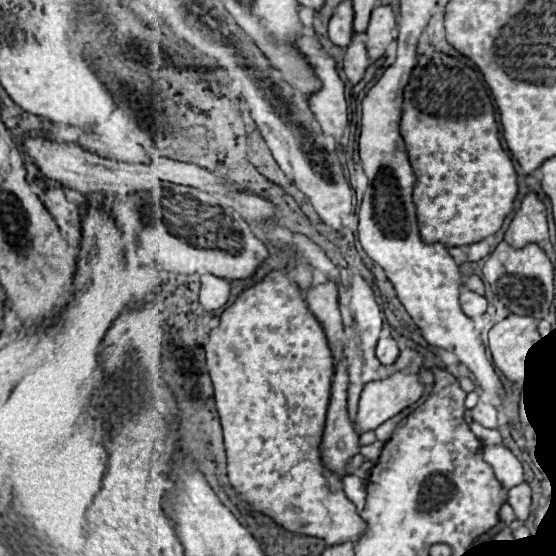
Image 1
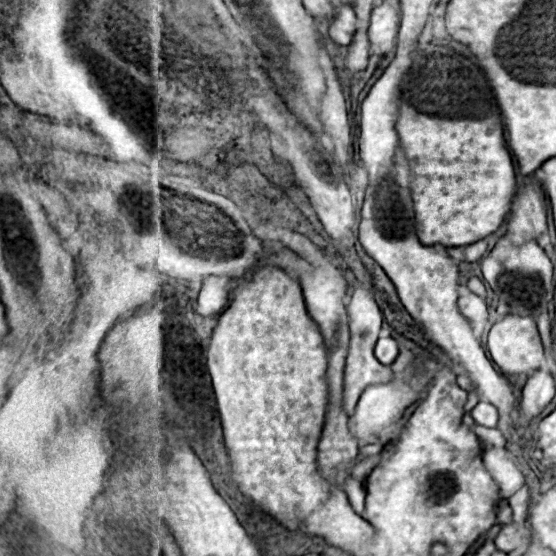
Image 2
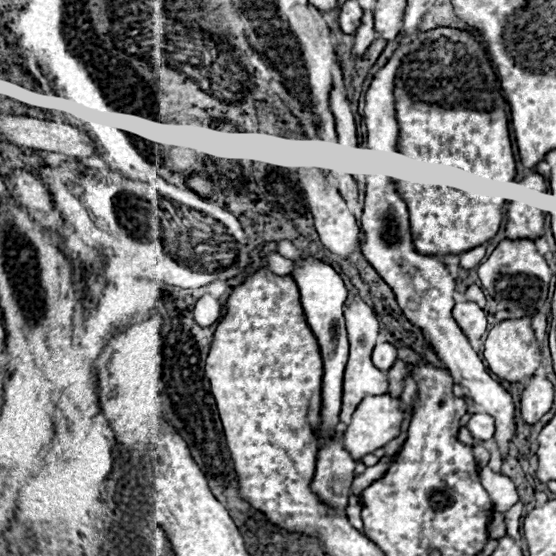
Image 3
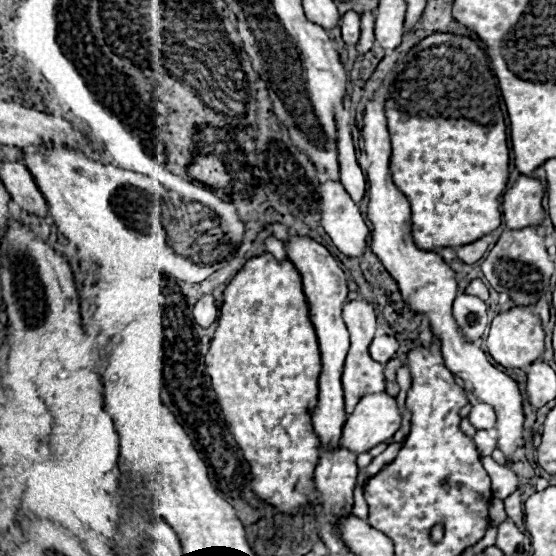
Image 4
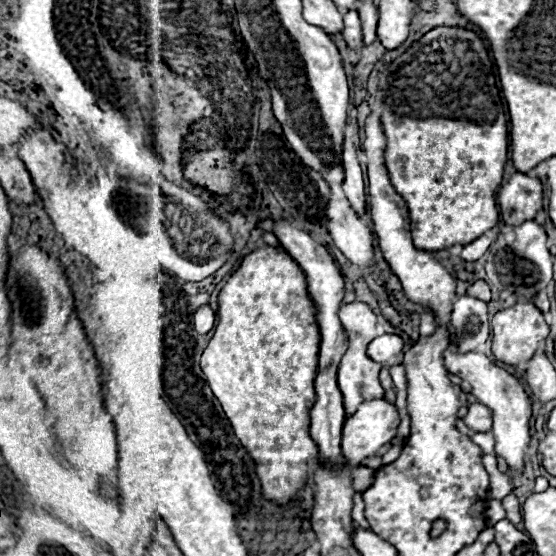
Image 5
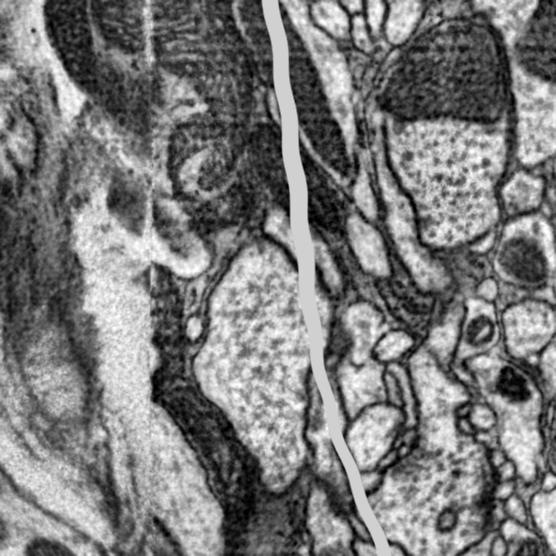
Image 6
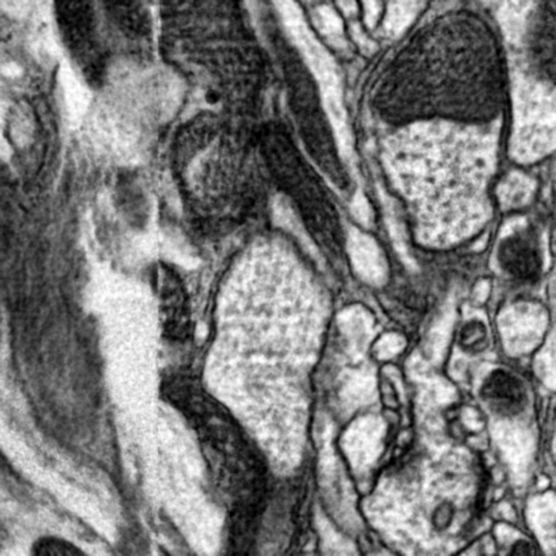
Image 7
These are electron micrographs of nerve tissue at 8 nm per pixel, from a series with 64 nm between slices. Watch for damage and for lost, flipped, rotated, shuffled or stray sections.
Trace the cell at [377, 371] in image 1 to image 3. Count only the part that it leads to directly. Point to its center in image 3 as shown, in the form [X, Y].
[361, 379]

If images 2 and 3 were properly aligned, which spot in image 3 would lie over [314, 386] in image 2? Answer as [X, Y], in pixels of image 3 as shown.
[312, 392]

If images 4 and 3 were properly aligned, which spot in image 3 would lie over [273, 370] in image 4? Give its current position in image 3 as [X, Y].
[272, 375]

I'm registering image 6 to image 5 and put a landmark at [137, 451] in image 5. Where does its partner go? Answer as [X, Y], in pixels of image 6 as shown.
[130, 453]

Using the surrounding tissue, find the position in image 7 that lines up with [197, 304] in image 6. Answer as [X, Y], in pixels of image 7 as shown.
[205, 302]

